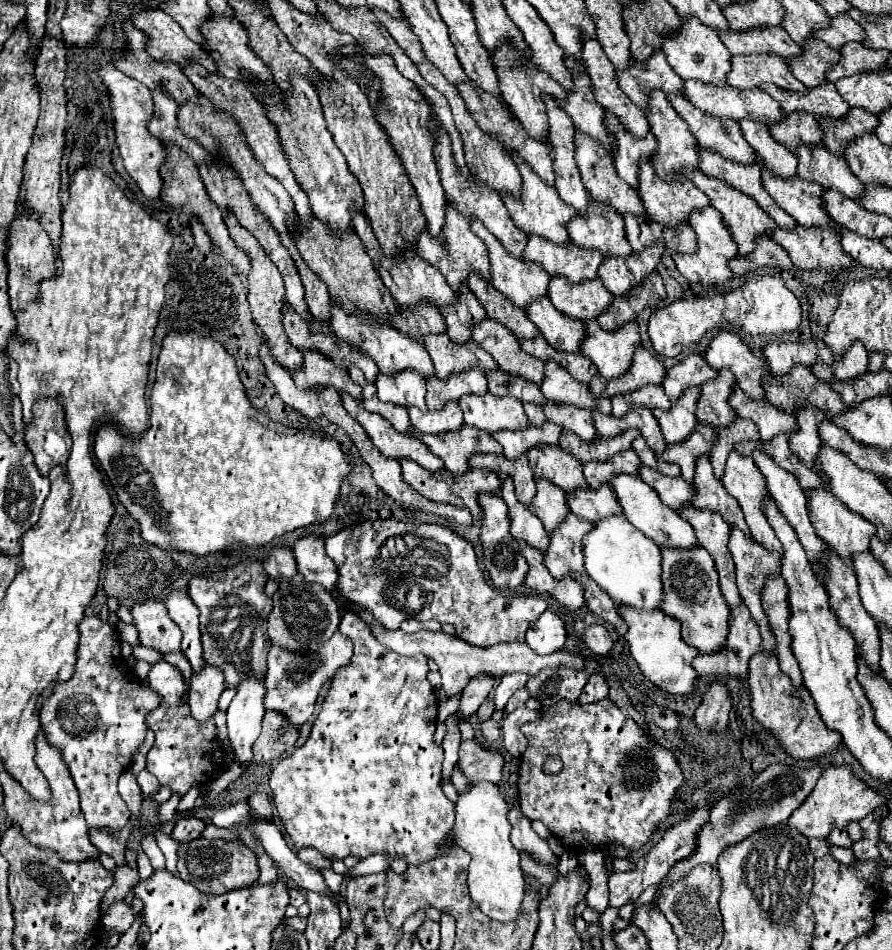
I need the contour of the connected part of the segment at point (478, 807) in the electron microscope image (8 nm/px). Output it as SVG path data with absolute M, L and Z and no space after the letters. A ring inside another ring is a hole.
M489 782L469 784L455 802L455 846L469 852L469 890L479 908L497 922L511 922L517 918L525 896L525 876L519 866L519 854L511 846L511 824L507 820L509 804L501 788Z

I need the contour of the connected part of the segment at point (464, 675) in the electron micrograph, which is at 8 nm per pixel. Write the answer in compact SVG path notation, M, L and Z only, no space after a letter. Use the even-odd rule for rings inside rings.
M351 608L351 612L355 612L359 618L365 620L365 624L369 624L371 632L375 634L375 638L395 650L397 654L403 654L403 656L415 656L415 654L423 654L427 658L431 658L437 666L439 666L439 674L443 676L443 686L441 690L445 692L447 698L455 696L457 692L461 692L461 688L465 688L465 684L485 672L485 674L491 674L495 678L501 678L503 674L511 674L511 672L525 672L525 674L537 674L539 670L543 668L557 668L557 666L575 666L575 668L583 668L583 658L579 654L573 654L573 652L565 652L565 650L559 650L555 654L549 654L549 656L539 656L535 654L527 644L497 644L497 646L491 646L491 648L477 648L477 646L471 646L467 642L463 642L461 638L457 636L447 636L445 632L429 632L429 630L419 630L415 634L405 634L403 630L387 630L387 628L381 628L377 624L377 620L373 620L373 616L369 616L369 612L361 610L357 612L357 608Z

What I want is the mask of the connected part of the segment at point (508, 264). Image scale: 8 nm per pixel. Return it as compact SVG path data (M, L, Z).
M471 220L471 232L477 234L487 250L489 250L489 264L491 264L491 284L501 292L505 294L515 306L519 308L525 308L531 300L537 300L537 298L543 298L547 296L547 286L549 286L549 274L539 266L539 264L529 264L527 260L513 260L509 256L509 252L505 252L505 248L501 248L501 242L491 234L491 232L485 232L485 228L481 228L481 224L477 224L477 220Z

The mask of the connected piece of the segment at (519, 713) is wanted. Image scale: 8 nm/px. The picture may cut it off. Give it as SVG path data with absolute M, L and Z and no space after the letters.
M517 708L515 712L507 714L503 720L503 744L511 756L521 756L527 748L527 738L521 732L521 726L533 722L541 712L529 708Z

